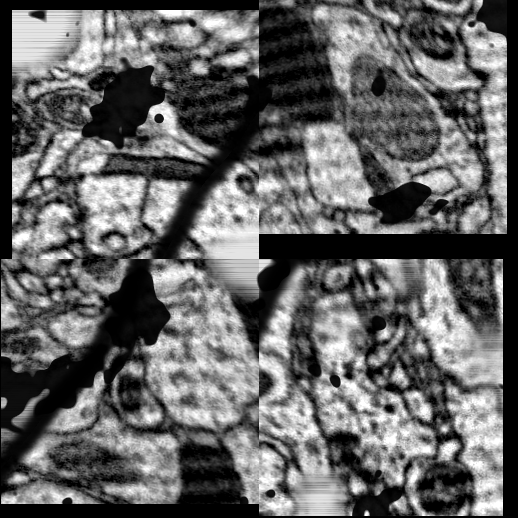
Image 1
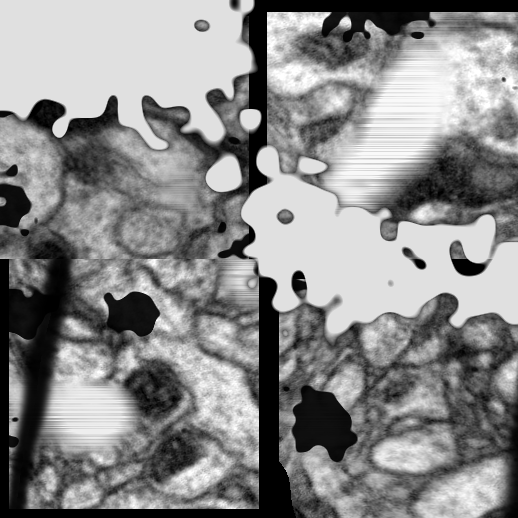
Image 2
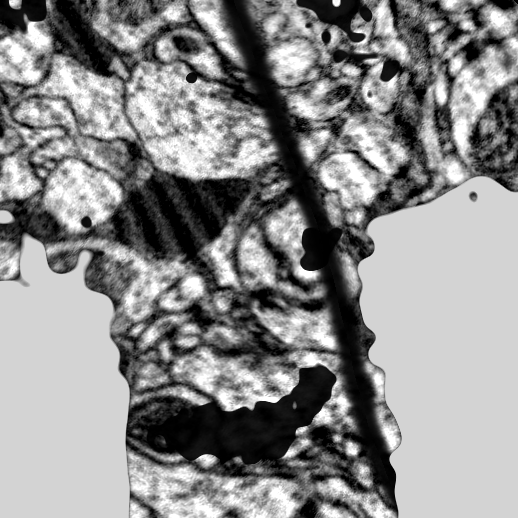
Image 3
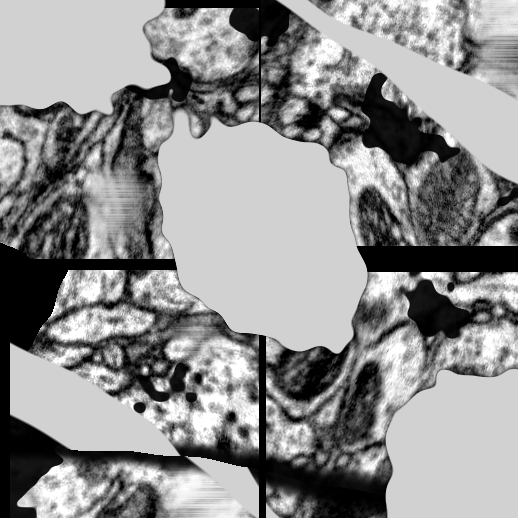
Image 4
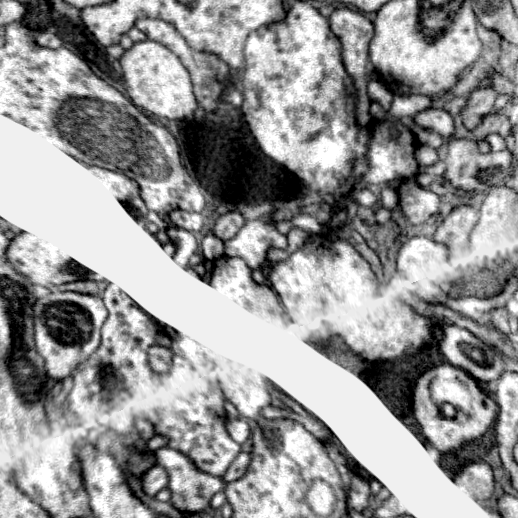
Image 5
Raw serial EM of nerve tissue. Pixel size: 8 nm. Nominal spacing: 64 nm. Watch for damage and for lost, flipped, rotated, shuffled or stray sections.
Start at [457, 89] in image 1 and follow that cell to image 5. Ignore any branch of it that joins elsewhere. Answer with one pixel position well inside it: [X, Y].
[43, 258]

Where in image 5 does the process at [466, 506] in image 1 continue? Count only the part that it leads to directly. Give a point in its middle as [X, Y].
[69, 326]

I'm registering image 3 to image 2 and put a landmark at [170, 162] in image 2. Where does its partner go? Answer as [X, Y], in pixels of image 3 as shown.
[60, 189]

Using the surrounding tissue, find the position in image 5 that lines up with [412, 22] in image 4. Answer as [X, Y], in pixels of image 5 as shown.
[281, 82]

